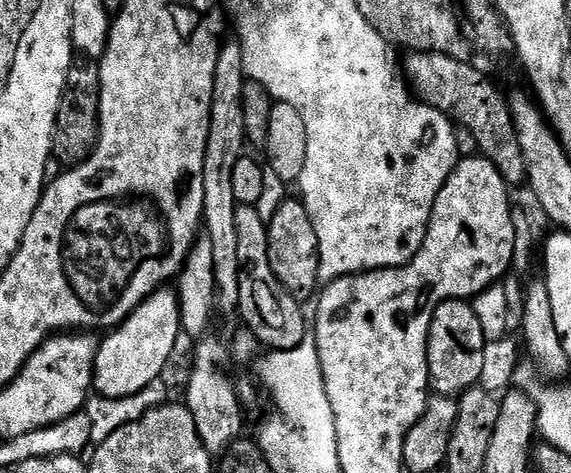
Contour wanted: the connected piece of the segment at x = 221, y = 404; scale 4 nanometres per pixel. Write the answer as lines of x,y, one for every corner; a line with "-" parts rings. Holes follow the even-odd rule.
211,333
205,334
196,347
196,364
188,375
188,399
186,405
194,417
194,426
198,429
198,437
202,437
202,445
213,457
219,457
228,450
231,443
243,436
244,411
240,408
240,399
232,379
224,372
223,363
229,362
230,351
220,339
-
201,342
201,343
200,343

